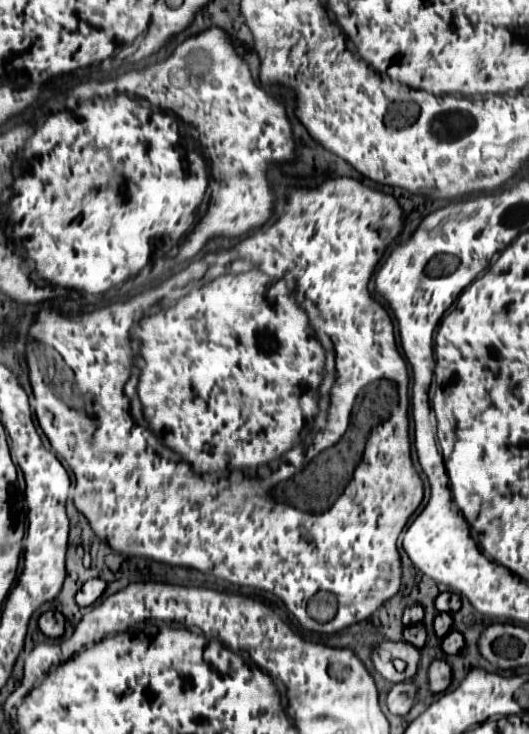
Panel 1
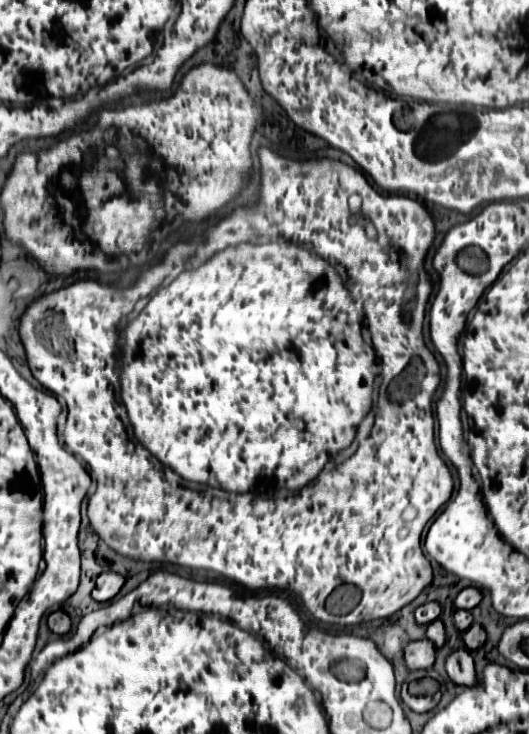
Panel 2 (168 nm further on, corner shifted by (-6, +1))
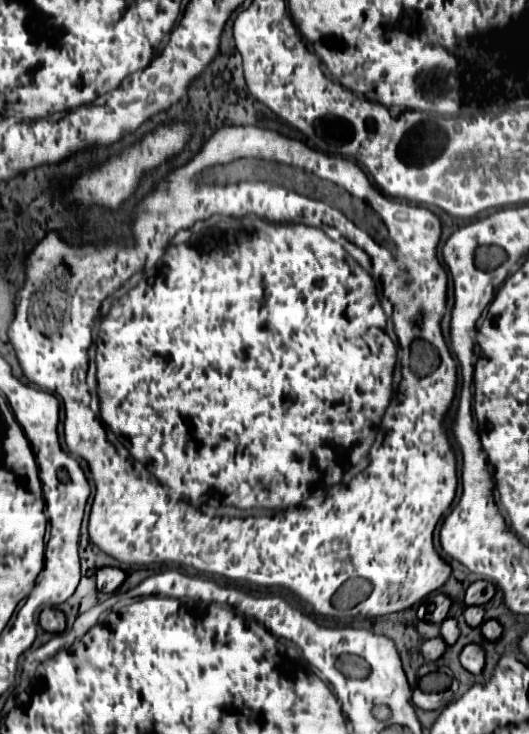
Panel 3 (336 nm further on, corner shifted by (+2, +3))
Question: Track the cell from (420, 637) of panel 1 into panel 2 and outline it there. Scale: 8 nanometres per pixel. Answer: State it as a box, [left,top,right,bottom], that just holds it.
[426,619,446,647]

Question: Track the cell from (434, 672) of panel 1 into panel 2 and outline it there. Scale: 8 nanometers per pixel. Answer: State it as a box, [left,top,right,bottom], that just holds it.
[446,649,478,685]

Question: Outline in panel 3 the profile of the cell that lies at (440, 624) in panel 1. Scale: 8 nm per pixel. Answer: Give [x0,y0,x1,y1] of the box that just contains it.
[464,607,484,627]

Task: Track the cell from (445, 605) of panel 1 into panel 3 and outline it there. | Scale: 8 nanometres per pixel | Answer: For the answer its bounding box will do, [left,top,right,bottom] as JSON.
[464,581,494,605]

